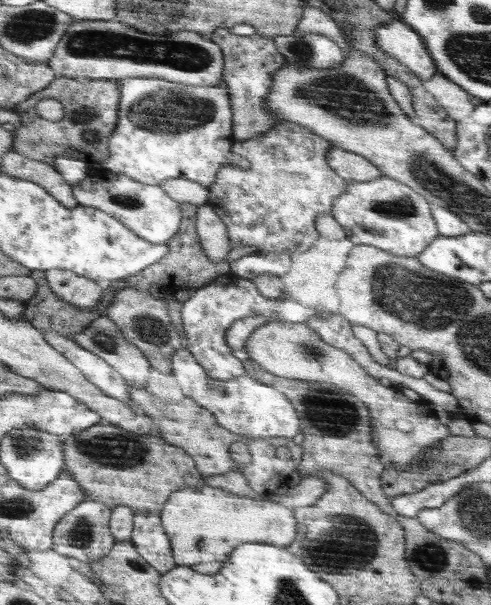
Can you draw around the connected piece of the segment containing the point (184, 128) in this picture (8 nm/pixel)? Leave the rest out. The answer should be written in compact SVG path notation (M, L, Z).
M159 77L124 78L118 79L118 85L122 94L120 122L110 140L113 154L103 162L106 171L126 174L143 184L155 186L173 177L183 177L209 187L226 164L249 170L250 162L232 151L235 134L232 132L231 96L228 96L224 80L216 86L193 86Z

